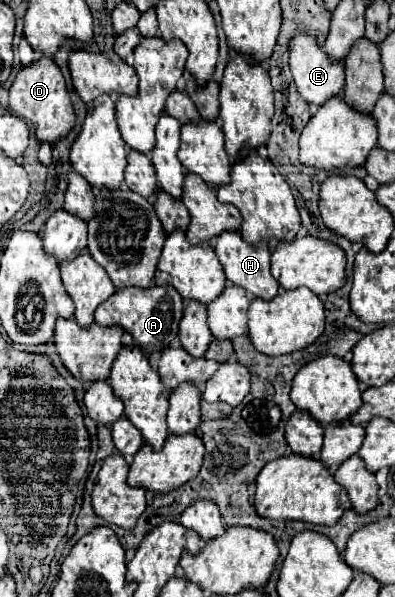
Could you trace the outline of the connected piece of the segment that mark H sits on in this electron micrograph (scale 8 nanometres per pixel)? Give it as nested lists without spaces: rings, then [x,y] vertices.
[[[223,231],[221,235],[217,235],[213,245],[215,245],[215,253],[217,253],[217,257],[225,269],[229,283],[243,287],[247,293],[251,293],[251,297],[273,299],[277,295],[279,283],[271,275],[271,251],[269,251],[267,243],[251,245],[241,237],[239,231]]]

